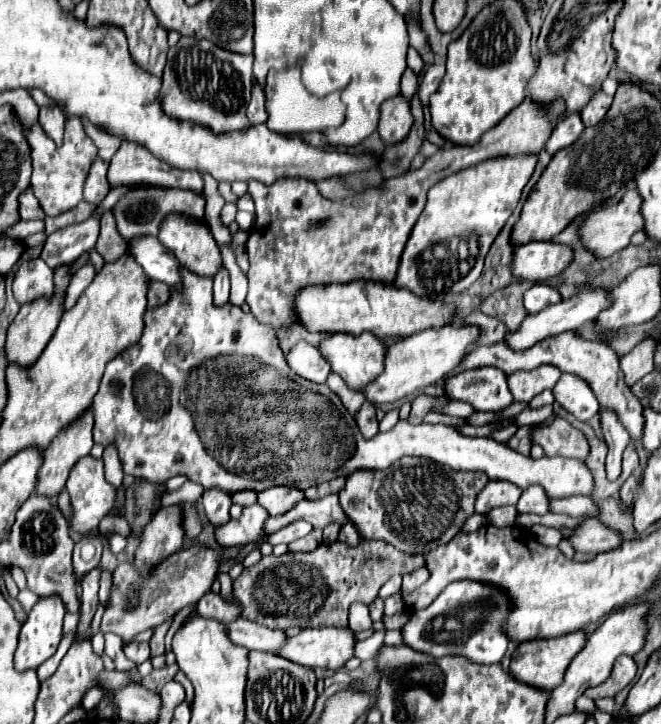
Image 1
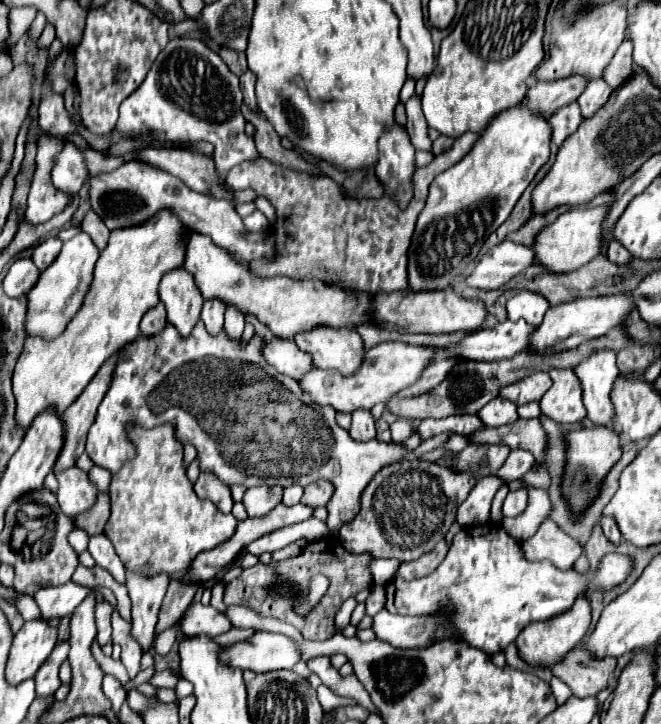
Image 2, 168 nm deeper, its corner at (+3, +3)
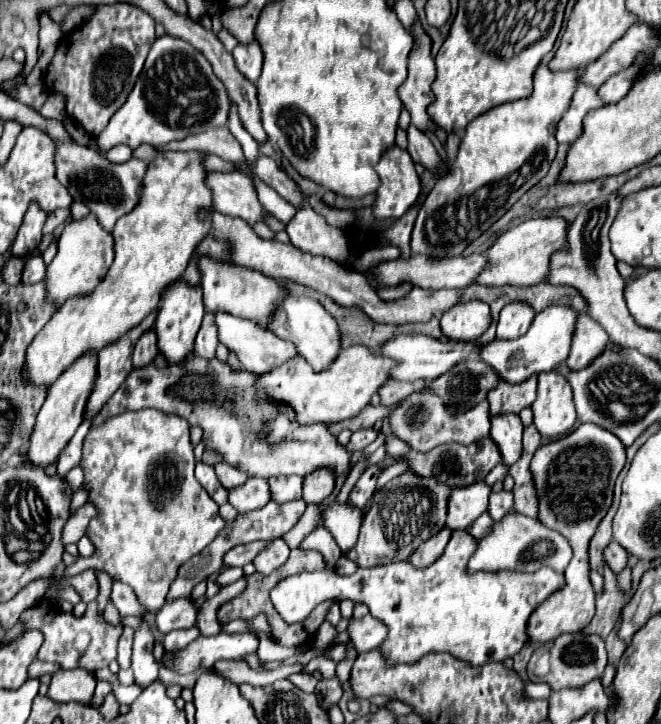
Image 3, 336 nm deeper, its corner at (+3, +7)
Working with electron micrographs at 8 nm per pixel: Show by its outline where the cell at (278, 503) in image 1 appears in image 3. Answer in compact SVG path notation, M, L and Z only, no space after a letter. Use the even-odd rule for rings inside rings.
M248 478L244 484L232 488L228 494L228 502L238 512L258 510L260 506L266 506L268 500L270 500L270 490L264 478Z

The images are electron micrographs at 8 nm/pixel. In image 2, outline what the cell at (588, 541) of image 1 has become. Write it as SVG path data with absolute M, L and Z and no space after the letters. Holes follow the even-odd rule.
M544 520L538 532L522 542L522 550L528 560L550 560L562 570L572 568L572 564L584 554L580 542L550 520Z

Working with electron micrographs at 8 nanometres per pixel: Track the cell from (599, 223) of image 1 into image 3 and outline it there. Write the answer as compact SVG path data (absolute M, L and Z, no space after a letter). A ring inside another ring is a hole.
M534 218L518 226L508 228L498 240L484 252L486 266L478 274L476 284L480 286L532 286L544 282L548 276L552 252L566 246L568 224L562 218Z

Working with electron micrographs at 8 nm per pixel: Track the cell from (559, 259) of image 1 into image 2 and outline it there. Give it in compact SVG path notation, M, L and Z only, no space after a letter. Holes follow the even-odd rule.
M504 240L502 244L488 250L472 276L466 280L468 286L474 288L502 288L514 276L528 270L534 264L534 250L526 244L516 244L512 240Z

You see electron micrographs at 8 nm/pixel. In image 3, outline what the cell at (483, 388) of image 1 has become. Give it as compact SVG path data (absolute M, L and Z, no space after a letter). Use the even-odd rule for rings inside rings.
M502 414L492 418L490 438L496 442L504 466L518 462L522 456L522 422L516 414Z

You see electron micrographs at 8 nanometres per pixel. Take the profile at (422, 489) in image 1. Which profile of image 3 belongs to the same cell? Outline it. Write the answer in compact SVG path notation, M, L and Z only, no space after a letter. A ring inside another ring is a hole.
M422 478L422 482L416 482L416 486L400 486L398 490L384 488L374 496L372 508L362 520L358 544L346 556L360 568L372 568L396 560L406 560L416 546L420 546L426 538L444 528L448 494L448 486L432 478Z

